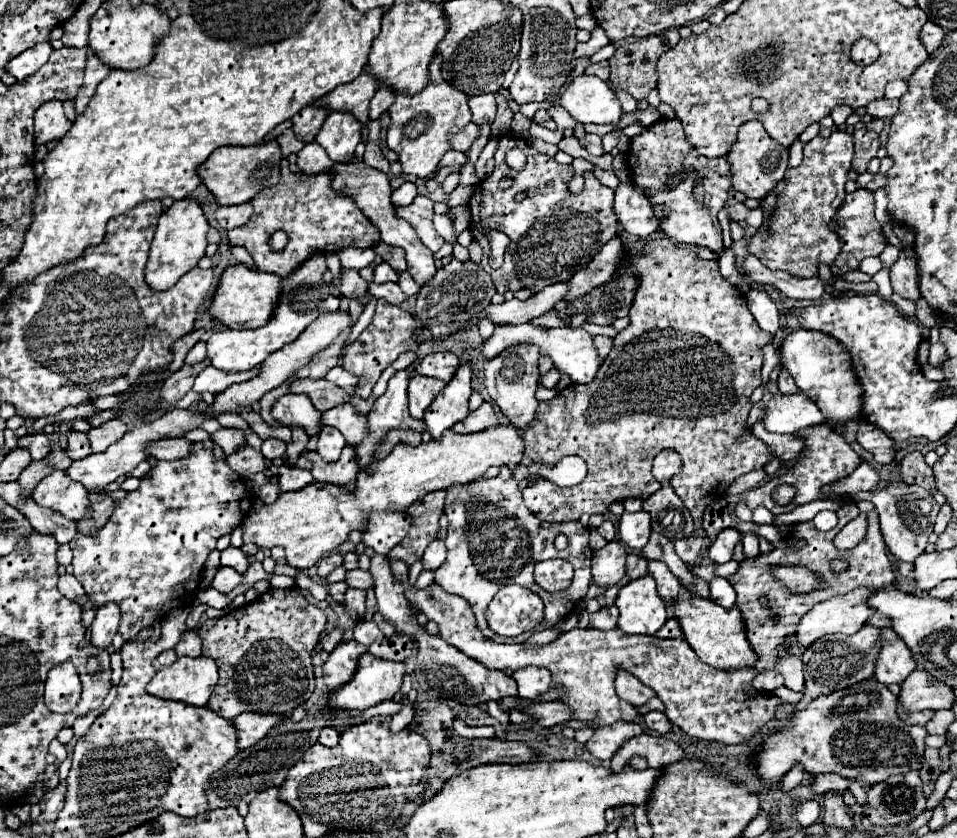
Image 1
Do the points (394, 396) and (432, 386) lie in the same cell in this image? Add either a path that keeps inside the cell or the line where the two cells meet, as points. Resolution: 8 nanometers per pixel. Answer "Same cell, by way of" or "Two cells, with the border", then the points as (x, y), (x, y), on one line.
Two cells, with the border (412, 374), (407, 389), (409, 413), (412, 418), (417, 418), (418, 420), (423, 419)

